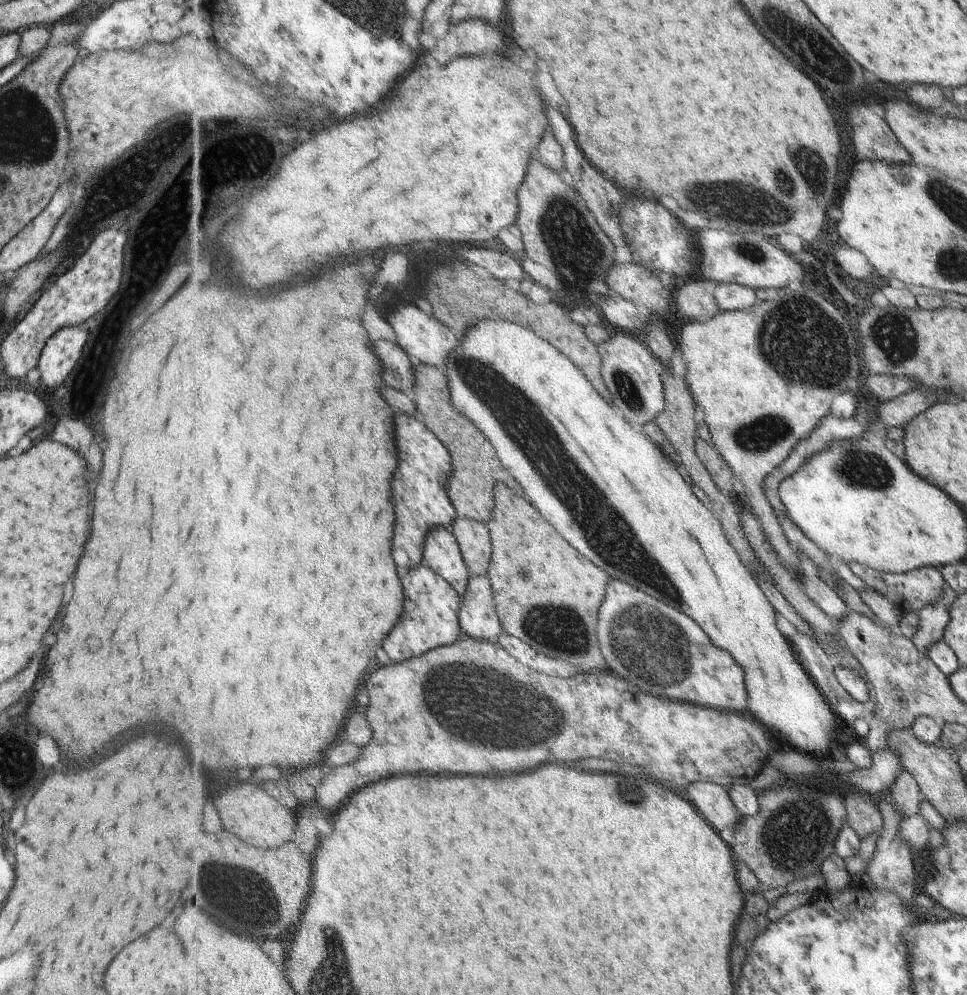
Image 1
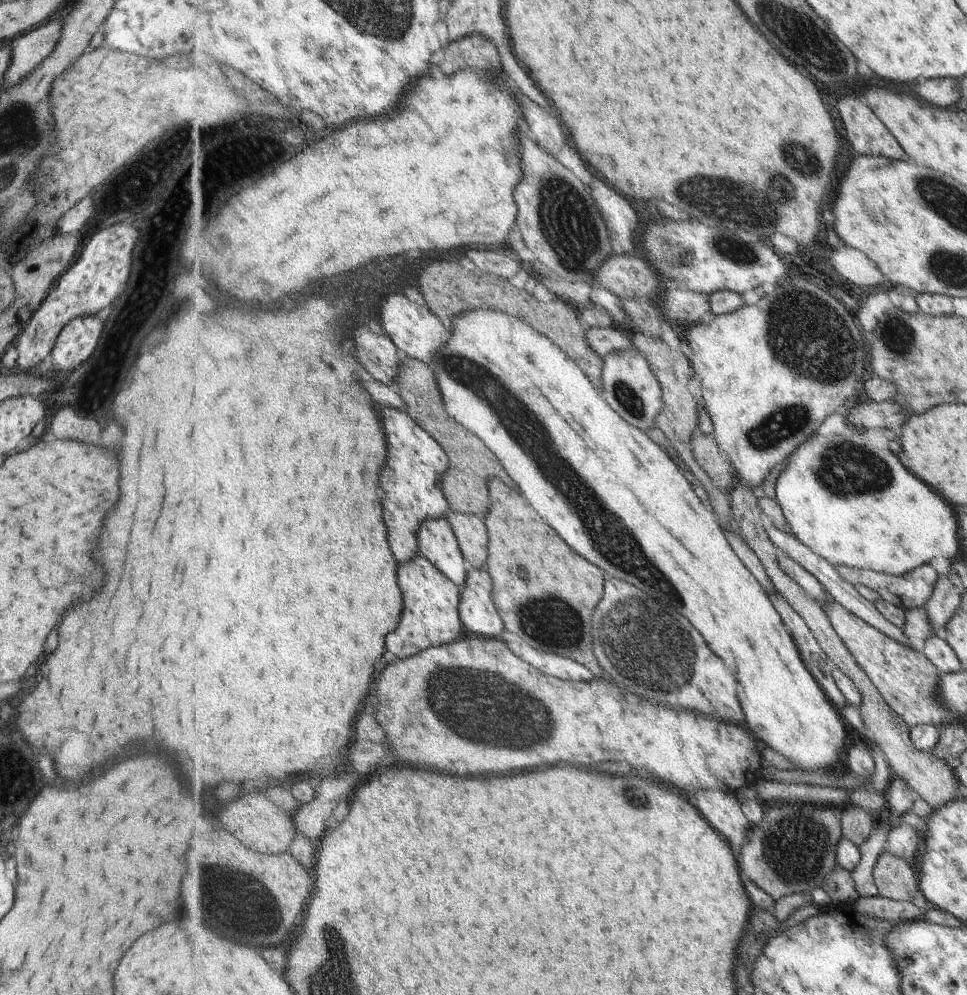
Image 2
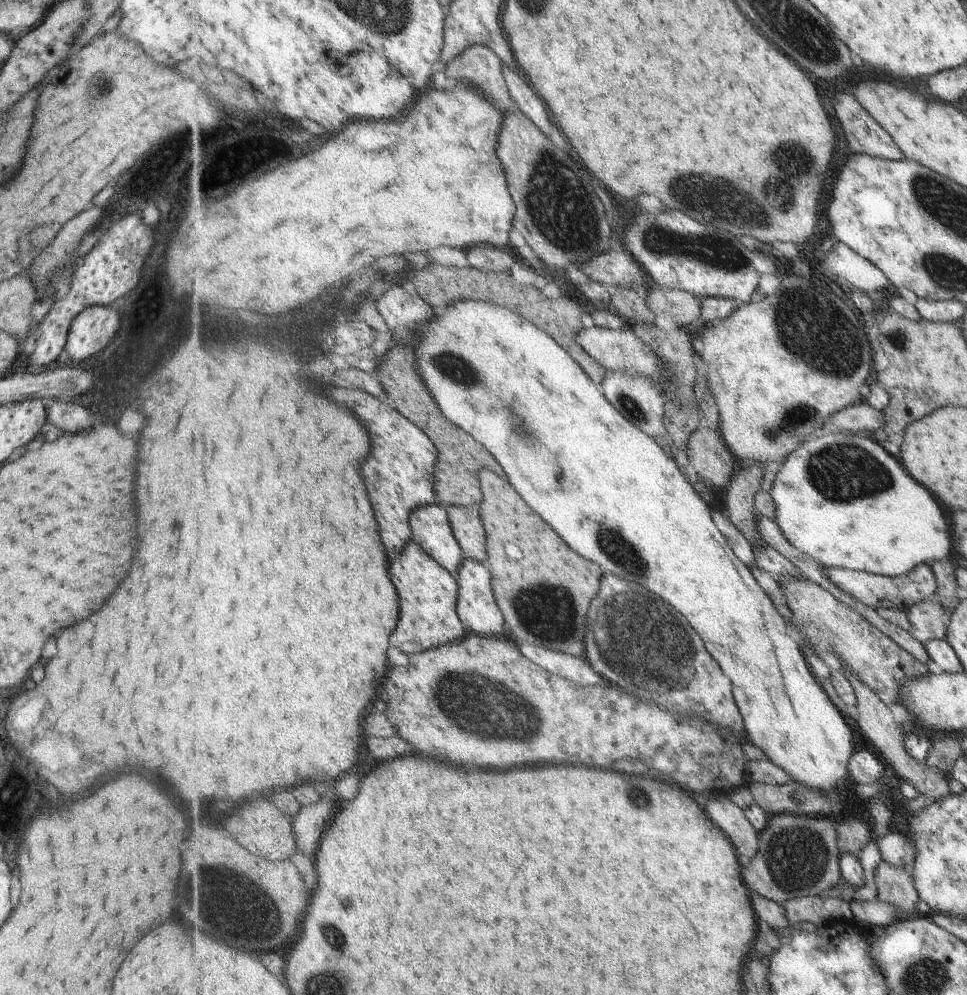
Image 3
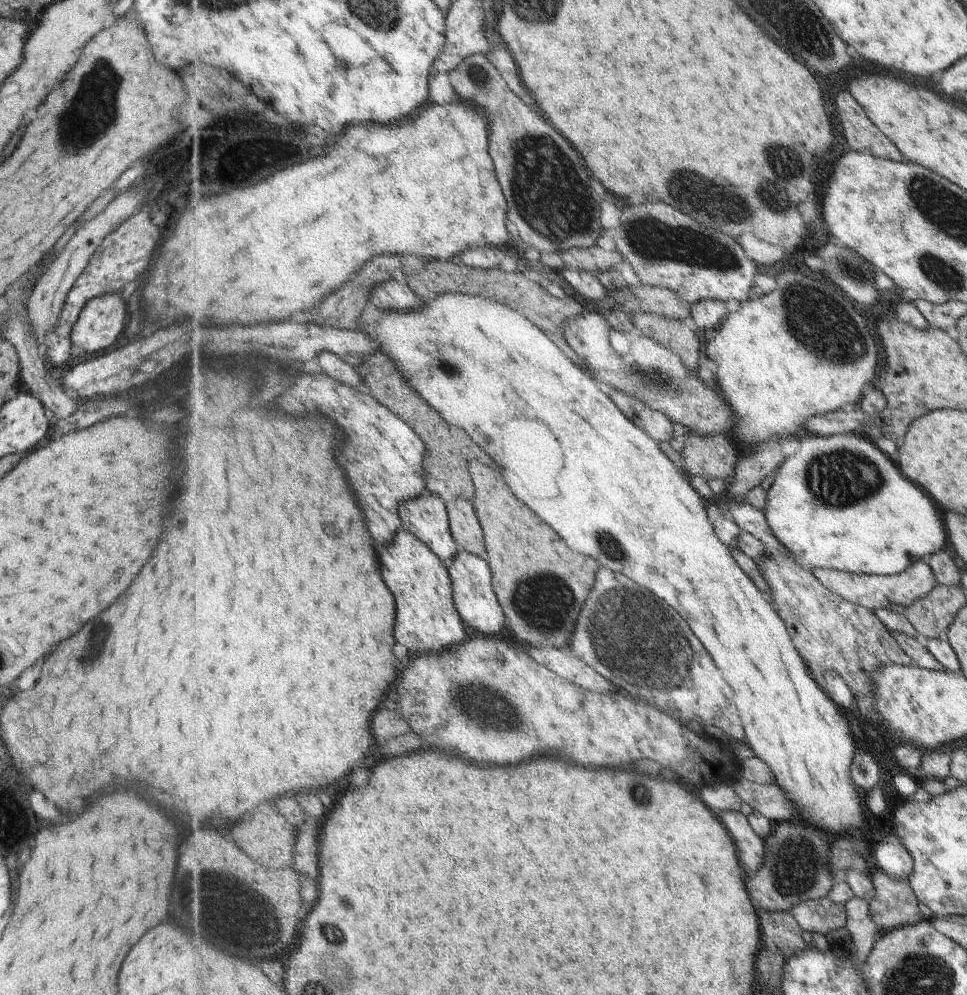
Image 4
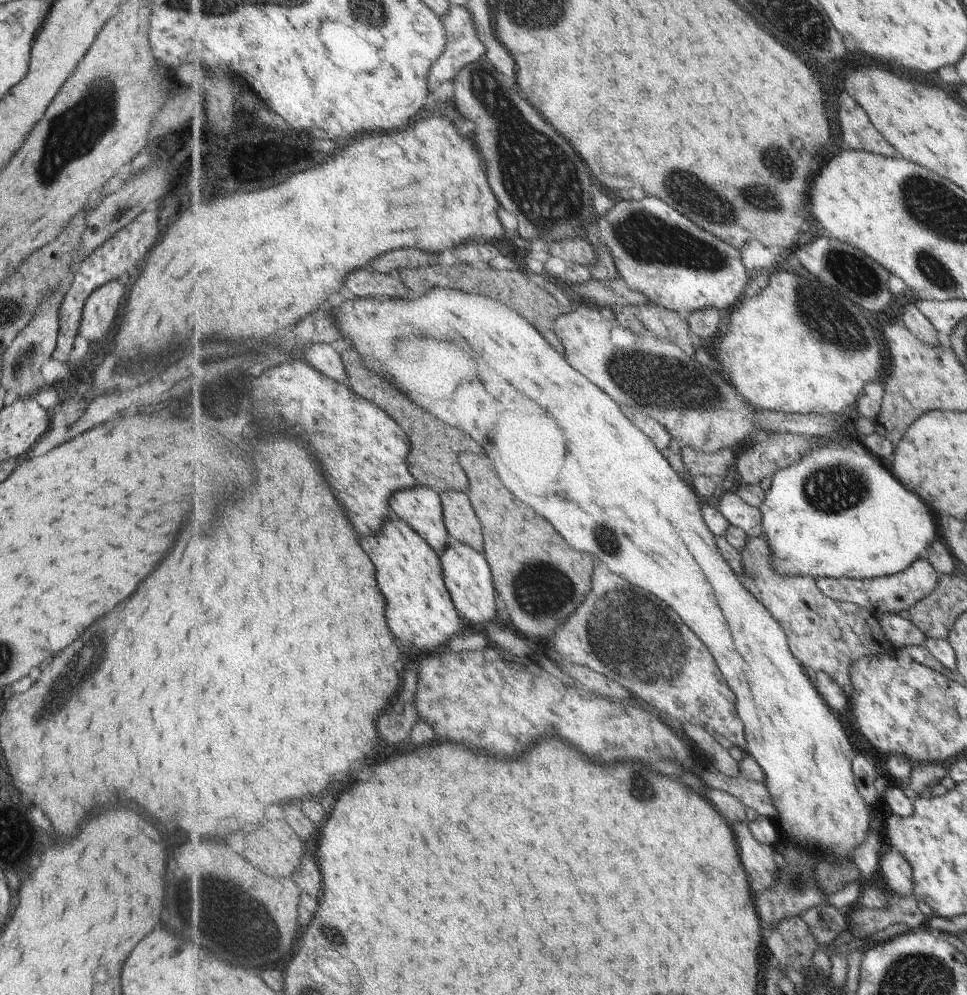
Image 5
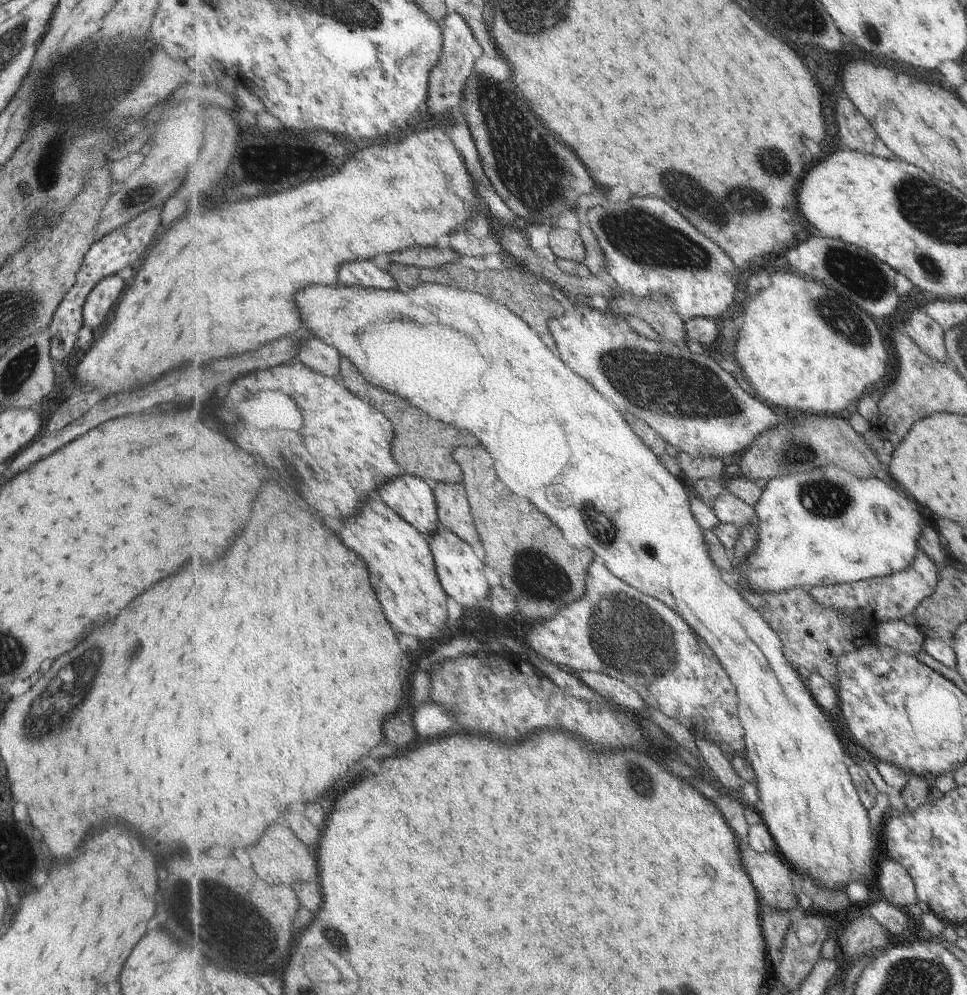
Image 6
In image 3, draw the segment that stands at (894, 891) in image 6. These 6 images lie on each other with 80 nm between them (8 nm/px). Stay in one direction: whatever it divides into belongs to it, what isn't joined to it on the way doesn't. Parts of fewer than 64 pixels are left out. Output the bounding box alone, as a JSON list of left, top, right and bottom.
[876,830,914,869]

